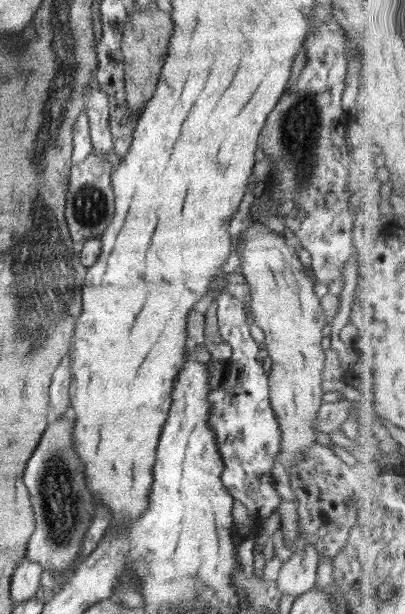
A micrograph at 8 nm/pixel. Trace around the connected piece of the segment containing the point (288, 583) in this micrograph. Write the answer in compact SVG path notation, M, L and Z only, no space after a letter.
M304 545L283 562L277 577L277 587L285 594L300 595L315 586L318 551L312 545Z

